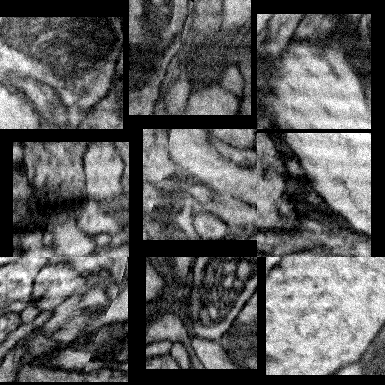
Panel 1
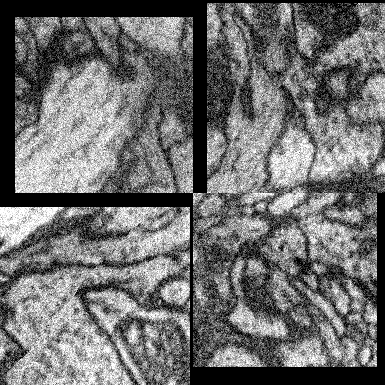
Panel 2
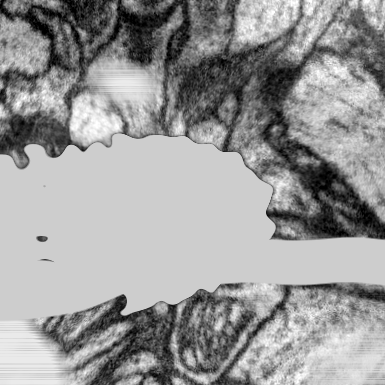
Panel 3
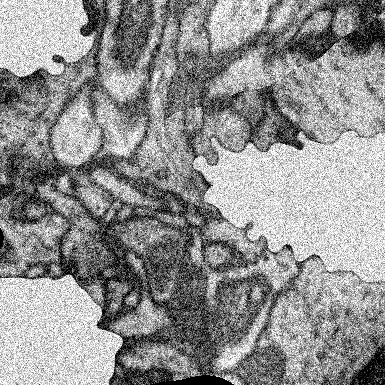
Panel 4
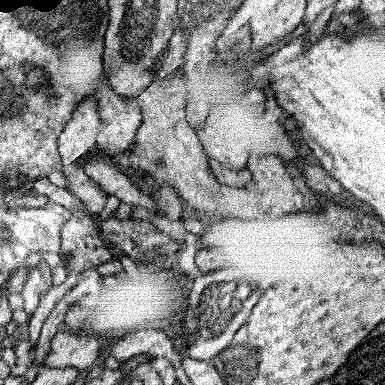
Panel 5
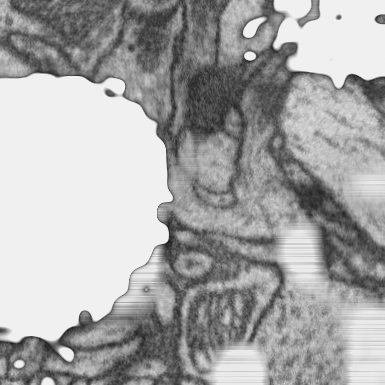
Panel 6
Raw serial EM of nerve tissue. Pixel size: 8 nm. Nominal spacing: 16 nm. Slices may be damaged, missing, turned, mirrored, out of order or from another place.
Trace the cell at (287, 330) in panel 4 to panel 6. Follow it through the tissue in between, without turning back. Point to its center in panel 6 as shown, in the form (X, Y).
(305, 352)

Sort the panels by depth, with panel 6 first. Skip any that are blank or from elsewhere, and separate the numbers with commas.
6, 3, 1, 2, 5, 4

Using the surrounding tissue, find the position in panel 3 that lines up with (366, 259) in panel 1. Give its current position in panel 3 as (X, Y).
(367, 307)

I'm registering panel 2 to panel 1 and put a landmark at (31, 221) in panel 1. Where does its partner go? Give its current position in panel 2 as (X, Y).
(361, 190)

